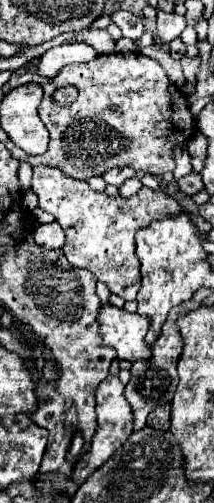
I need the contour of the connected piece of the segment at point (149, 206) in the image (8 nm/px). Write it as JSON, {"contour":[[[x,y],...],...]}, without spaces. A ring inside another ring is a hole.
{"contour":[[[34,166],[32,190],[38,196],[42,210],[54,214],[56,222],[66,234],[62,248],[70,264],[88,268],[108,290],[124,300],[136,300],[140,288],[140,262],[136,260],[134,234],[138,228],[148,226],[152,220],[178,214],[180,204],[162,190],[150,190],[142,186],[134,196],[108,196],[106,192],[94,192],[88,182],[64,176],[52,166]]]}

